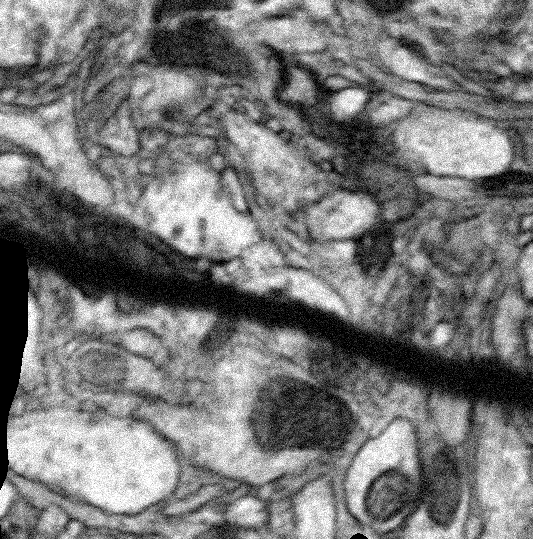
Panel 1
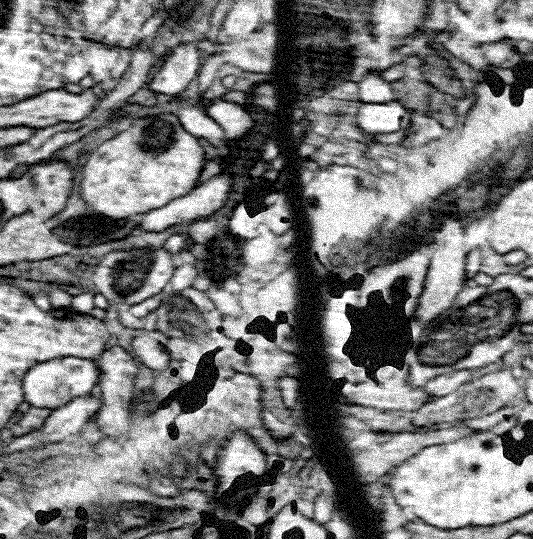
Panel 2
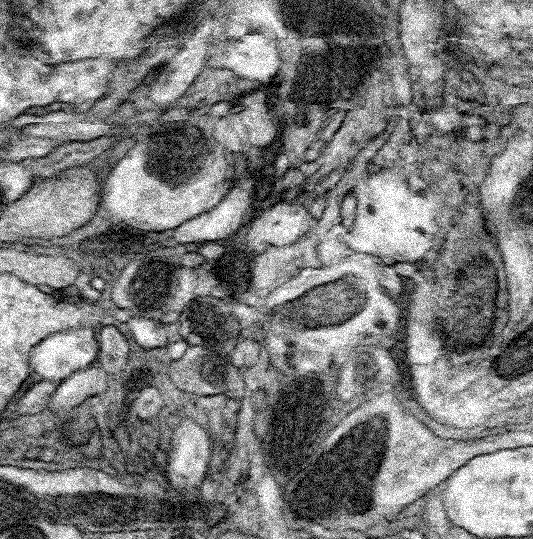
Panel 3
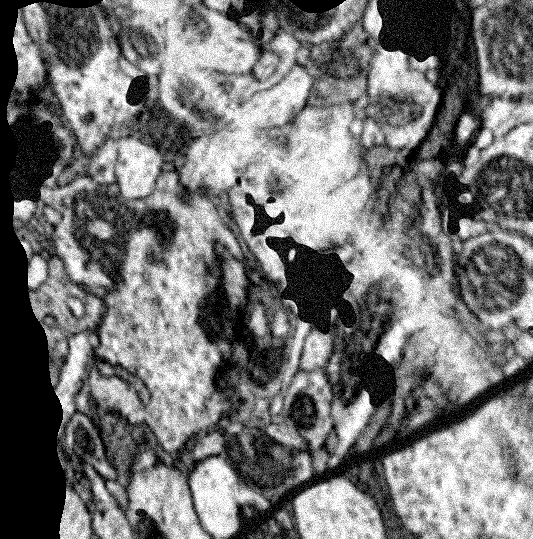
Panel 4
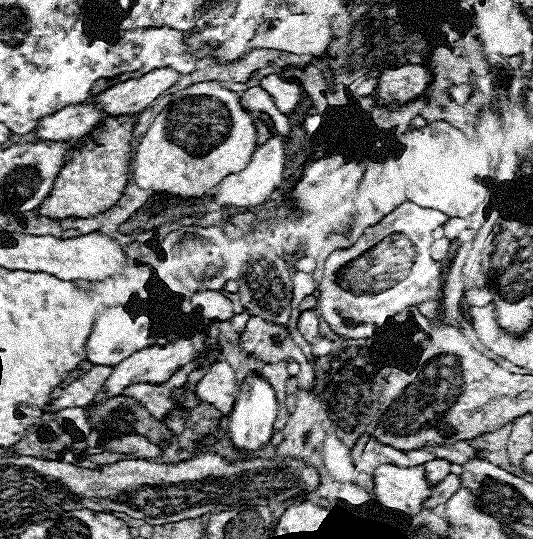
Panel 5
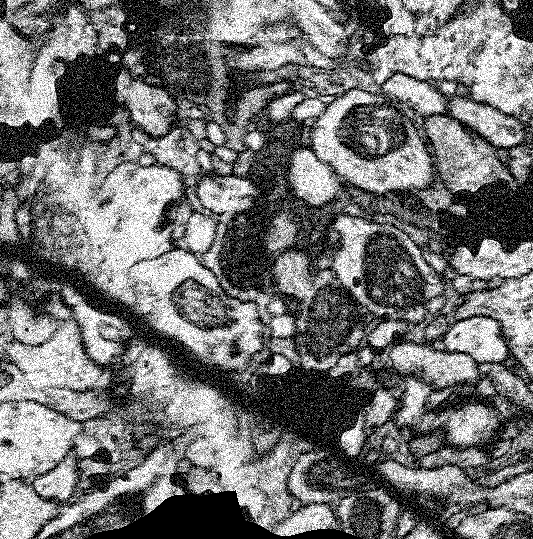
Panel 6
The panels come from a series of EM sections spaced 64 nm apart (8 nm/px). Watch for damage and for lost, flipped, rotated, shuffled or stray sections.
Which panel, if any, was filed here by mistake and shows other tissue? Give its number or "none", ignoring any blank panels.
4

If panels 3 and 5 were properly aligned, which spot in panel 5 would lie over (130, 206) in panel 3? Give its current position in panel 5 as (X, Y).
(156, 178)

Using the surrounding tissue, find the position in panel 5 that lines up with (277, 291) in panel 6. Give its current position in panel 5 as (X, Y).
(312, 254)

